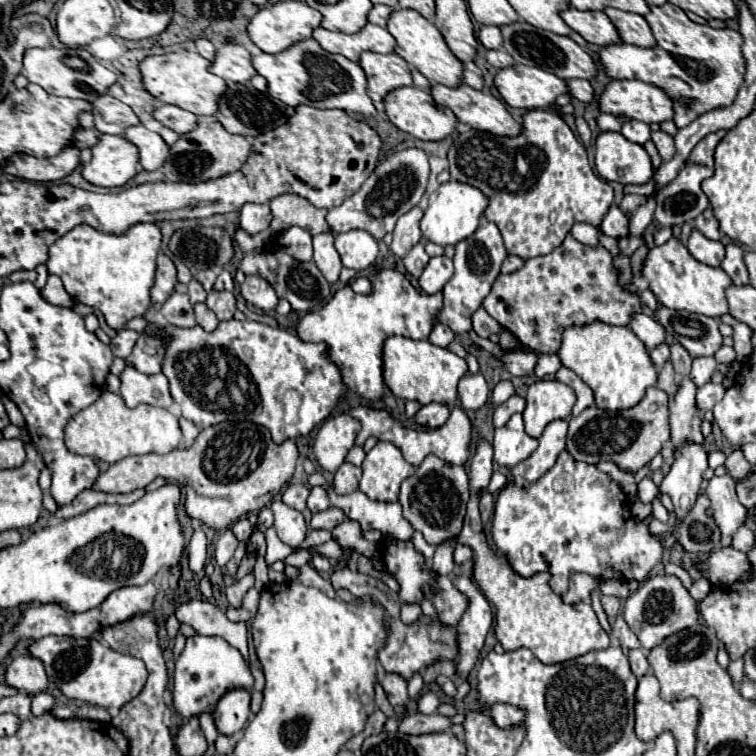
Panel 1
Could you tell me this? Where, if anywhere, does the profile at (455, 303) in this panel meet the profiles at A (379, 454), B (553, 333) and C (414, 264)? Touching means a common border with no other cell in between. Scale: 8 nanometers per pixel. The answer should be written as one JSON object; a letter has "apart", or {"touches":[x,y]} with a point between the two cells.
{"A":"apart","B":{"touches":[490,290]},"C":"apart"}

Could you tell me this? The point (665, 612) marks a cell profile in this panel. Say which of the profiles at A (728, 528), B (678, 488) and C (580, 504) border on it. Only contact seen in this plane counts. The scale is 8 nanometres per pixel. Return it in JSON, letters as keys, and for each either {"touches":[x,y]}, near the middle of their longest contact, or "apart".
{"A":"apart","B":"apart","C":{"touches":[647,578]}}

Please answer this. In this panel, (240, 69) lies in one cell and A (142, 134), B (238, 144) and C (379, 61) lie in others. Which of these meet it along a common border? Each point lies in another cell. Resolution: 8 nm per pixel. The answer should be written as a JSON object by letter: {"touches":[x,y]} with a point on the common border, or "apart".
{"A":"apart","B":"apart","C":"apart"}

